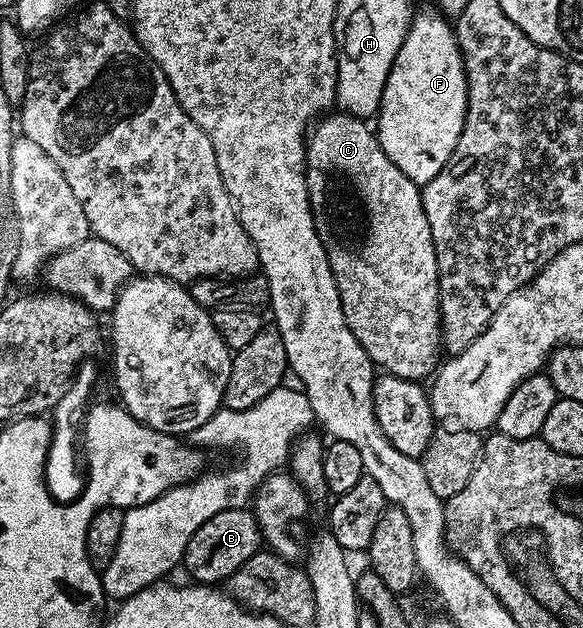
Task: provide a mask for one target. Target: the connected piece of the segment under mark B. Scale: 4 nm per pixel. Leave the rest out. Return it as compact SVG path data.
M248 508L219 511L219 515L207 519L207 523L191 535L191 543L187 543L185 548L183 569L194 577L190 577L194 582L213 587L228 582L232 573L239 571L239 567L243 567L251 555L258 553L262 545L261 528Z

